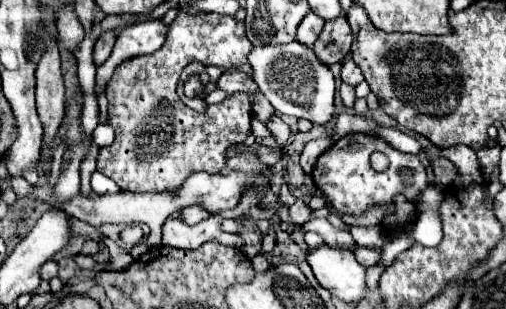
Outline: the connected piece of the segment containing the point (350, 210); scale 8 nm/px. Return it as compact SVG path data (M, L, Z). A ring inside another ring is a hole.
M355 133L351 137L343 137L337 143L333 143L317 159L317 165L311 173L311 177L315 181L315 187L325 195L325 199L331 203L331 207L335 207L337 211L341 211L345 215L355 215L355 217L363 215L371 207L395 205L395 195L399 195L399 193L403 193L409 203L417 203L421 193L425 191L425 187L429 185L425 167L421 165L421 161L417 157L393 149L387 141L383 141L377 135L365 135L365 133ZM375 151L387 155L387 159L389 159L389 167L383 173L377 173L369 163L371 153L375 153ZM401 167L413 169L413 185L409 189L403 187L403 181L399 177Z

